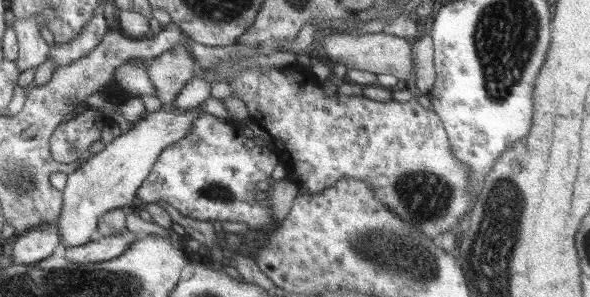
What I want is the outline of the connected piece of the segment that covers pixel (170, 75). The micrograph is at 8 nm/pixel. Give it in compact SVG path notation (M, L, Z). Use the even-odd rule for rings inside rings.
M176 44L175 48L148 59L146 68L155 89L154 95L165 106L173 104L179 91L200 70L184 44Z

